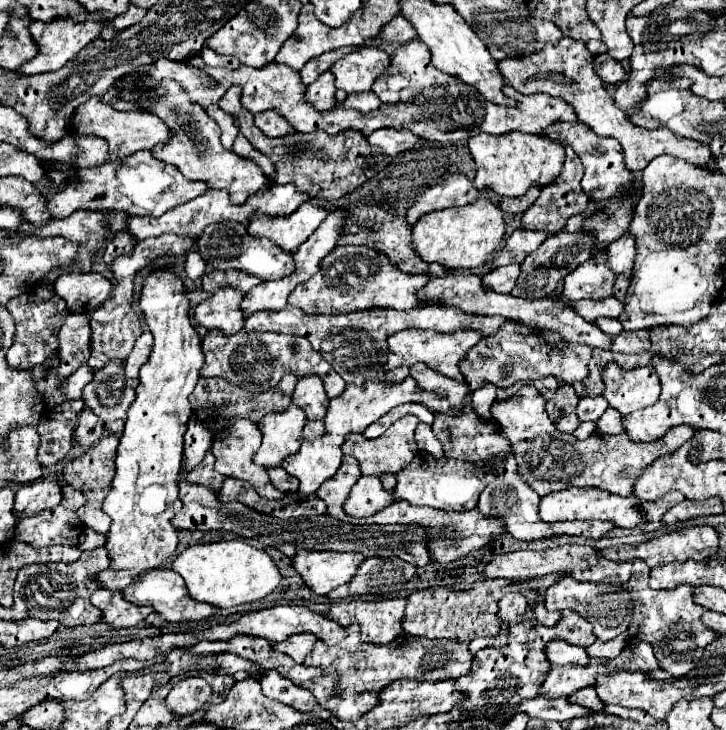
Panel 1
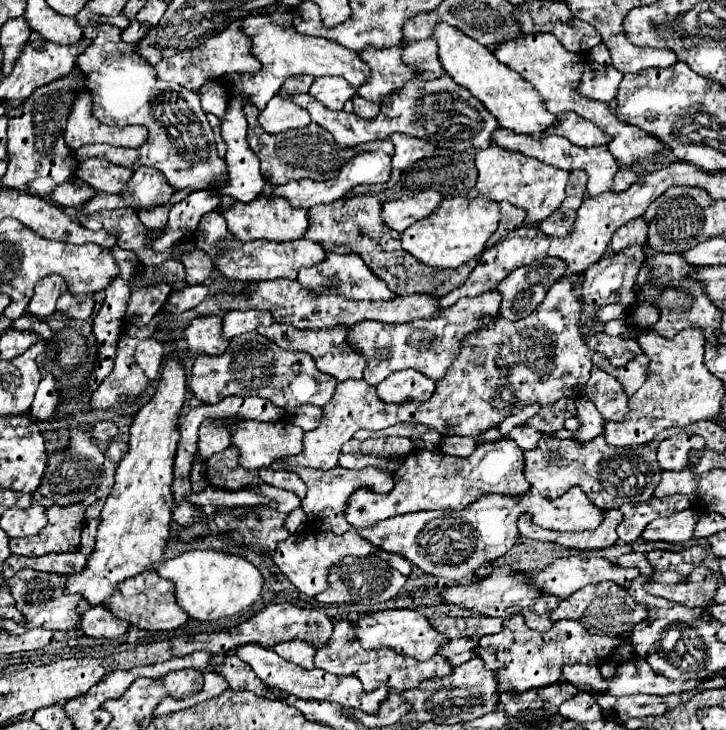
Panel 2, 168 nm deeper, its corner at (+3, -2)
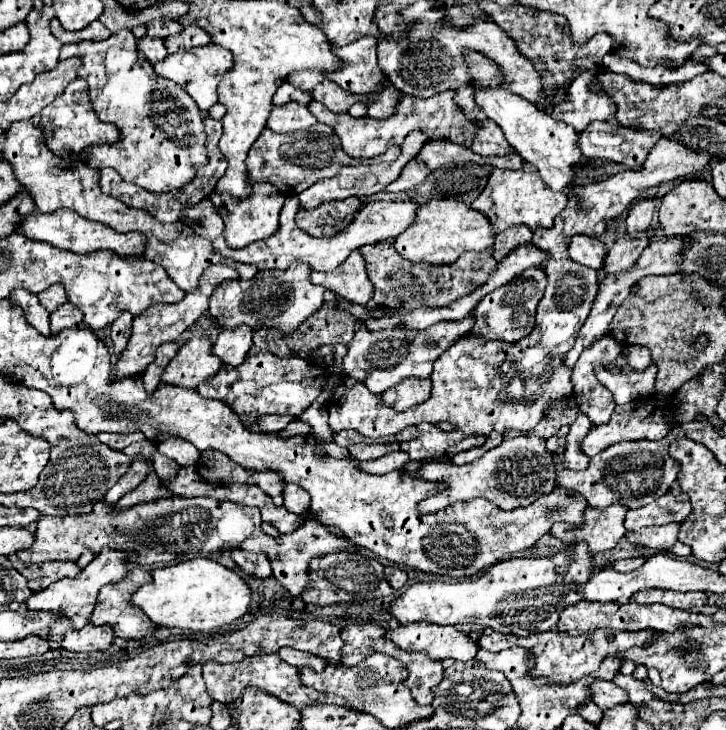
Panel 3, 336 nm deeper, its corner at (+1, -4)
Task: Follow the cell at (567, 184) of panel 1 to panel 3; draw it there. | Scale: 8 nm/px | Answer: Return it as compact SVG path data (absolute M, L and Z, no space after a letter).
M582 235L570 237L568 253L576 263L598 269L602 277L602 263L608 251L606 251L606 245L598 237L582 237Z

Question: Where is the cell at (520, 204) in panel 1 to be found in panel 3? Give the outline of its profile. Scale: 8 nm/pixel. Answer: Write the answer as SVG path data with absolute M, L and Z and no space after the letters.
M516 225L516 227L510 227L510 229L502 231L502 233L498 233L496 239L494 239L494 245L492 245L492 249L494 249L494 259L500 261L500 259L502 259L508 251L512 251L516 245L526 243L526 241L530 241L530 239L532 239L532 231L526 229L526 225Z

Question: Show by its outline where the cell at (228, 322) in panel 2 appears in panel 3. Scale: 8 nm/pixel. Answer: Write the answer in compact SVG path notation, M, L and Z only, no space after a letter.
M238 325L238 329L222 329L214 341L214 355L218 355L228 365L240 365L252 347L254 329L248 325Z

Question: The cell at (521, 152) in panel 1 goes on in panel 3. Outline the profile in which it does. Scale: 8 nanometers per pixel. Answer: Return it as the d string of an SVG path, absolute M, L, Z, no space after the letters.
M526 161L522 163L522 169L498 169L492 167L488 183L484 187L484 191L478 195L478 199L472 203L474 209L478 209L480 213L484 213L492 225L494 225L494 235L514 227L514 225L528 225L532 231L536 227L550 227L554 225L556 215L566 207L568 195L566 193L554 193L550 191L550 187L546 187L546 183L540 179L540 175L536 173L536 169L532 165L526 165Z

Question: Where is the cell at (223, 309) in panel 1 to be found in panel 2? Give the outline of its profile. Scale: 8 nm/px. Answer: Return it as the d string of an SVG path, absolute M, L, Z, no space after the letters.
M212 315L212 317L198 317L190 321L190 325L184 331L184 339L188 343L188 357L196 355L222 355L228 347L228 341L222 339L220 335L222 319Z

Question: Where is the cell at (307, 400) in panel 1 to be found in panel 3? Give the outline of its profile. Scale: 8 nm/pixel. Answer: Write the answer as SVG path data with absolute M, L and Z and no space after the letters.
M292 419L288 423L288 427L284 431L280 431L280 437L292 437L292 435L310 435L312 433L312 427L302 421L302 419Z

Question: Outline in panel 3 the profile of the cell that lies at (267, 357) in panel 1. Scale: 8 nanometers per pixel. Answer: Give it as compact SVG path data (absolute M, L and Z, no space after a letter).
M250 351L246 355L244 365L238 365L238 369L230 369L230 365L222 365L220 373L214 375L214 379L204 381L196 391L206 399L220 399L226 405L234 409L236 415L240 415L242 423L250 427L252 431L260 431L254 425L256 415L264 413L278 413L278 415L290 415L298 417L302 415L312 401L326 389L328 375L310 363L306 363L300 357L278 357L270 351Z

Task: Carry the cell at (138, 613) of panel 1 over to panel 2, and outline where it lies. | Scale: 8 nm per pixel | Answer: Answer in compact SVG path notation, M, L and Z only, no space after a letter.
M82 599L76 609L82 617L80 625L76 629L86 637L118 639L130 629L128 623L120 623L120 619L116 619L114 615L108 615L108 611L104 611L102 605L88 607L88 603L84 603L84 599Z

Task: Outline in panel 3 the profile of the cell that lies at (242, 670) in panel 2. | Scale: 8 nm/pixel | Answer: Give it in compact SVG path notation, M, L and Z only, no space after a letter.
M278 653L264 654L258 657L246 657L246 661L240 661L238 665L218 665L214 661L206 661L206 665L202 665L202 673L204 673L204 681L208 687L208 693L220 701L220 703L228 703L240 697L242 691L246 691L246 687L258 687L264 693L270 693L274 697L280 697L282 701L302 709L306 705L312 703L336 703L336 705L346 705L346 701L342 701L342 697L334 697L334 695L326 695L320 693L312 687L302 685L300 677L298 677L298 669L294 669L285 661L281 660Z

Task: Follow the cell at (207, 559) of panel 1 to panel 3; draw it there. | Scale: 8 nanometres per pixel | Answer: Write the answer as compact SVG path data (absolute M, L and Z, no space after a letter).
M194 557L176 565L158 567L152 571L152 583L140 587L132 595L132 603L140 607L156 625L204 633L240 619L248 611L250 601L250 585L236 571L208 557Z

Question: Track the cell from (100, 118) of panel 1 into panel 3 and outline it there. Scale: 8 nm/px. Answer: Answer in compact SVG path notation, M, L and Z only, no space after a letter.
M74 79L62 95L58 95L46 109L42 109L40 125L38 127L44 133L48 149L54 155L58 155L58 157L62 157L64 160L70 159L72 162L79 159L78 153L84 147L88 147L88 145L96 145L96 143L116 145L116 143L120 143L118 127L112 125L112 123L98 121L94 111L90 109L90 99L88 99L88 93L86 93L86 83L82 79Z

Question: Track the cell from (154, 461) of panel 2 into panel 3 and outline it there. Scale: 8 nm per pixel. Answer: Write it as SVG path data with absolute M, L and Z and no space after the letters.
M102 549L102 553L98 553L92 563L88 563L82 573L74 579L62 579L62 581L56 581L54 585L46 587L44 591L38 591L34 593L30 599L28 599L28 609L30 611L62 611L66 617L70 617L74 621L74 629L82 629L84 625L90 623L90 613L94 609L94 603L96 603L96 597L98 597L98 591L100 587L108 585L108 583L116 583L116 581L122 581L122 577L126 577L126 573L130 571L130 563L126 561L126 557L130 557L130 553L126 551L114 551L114 549Z

